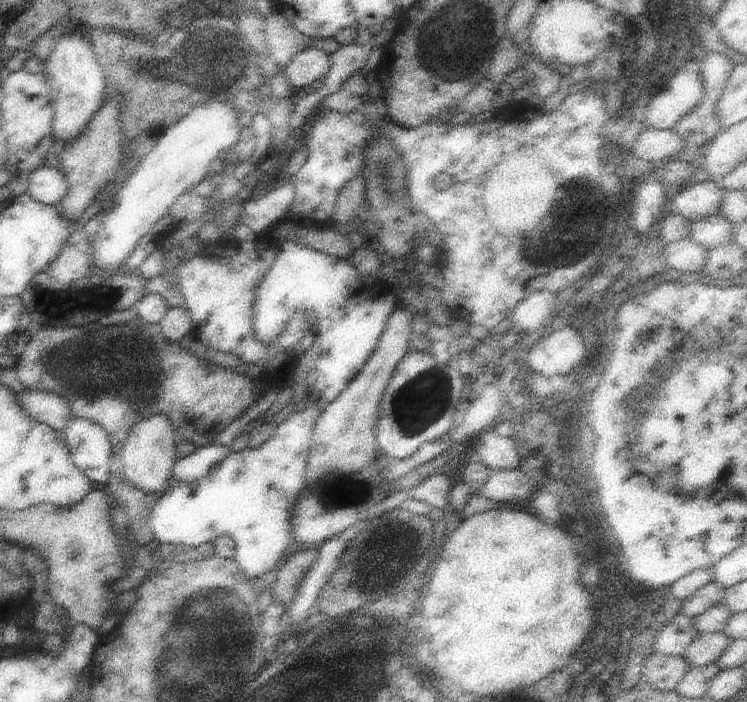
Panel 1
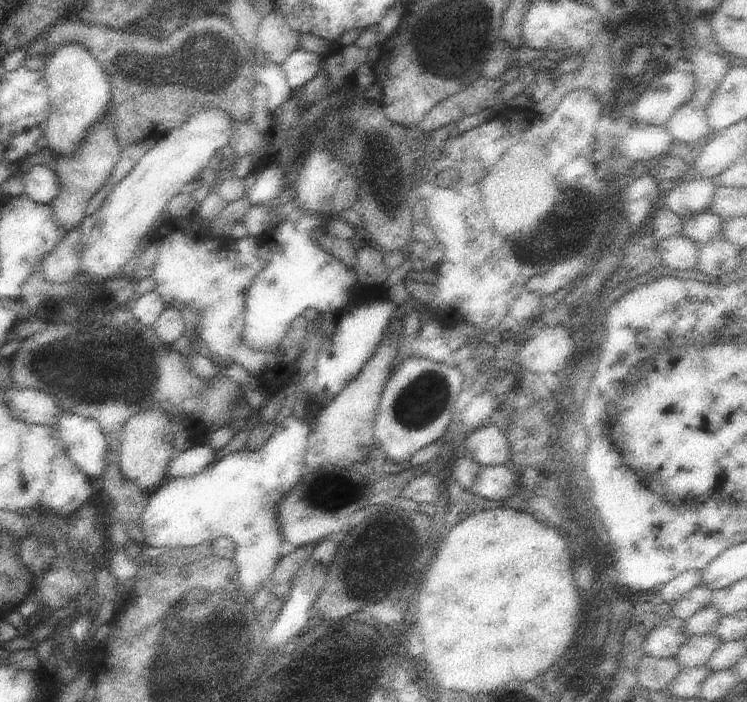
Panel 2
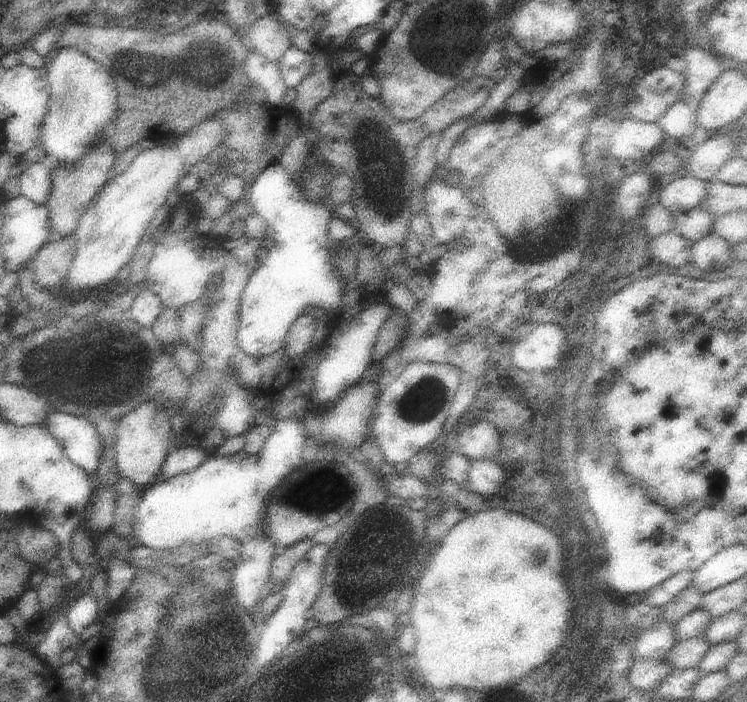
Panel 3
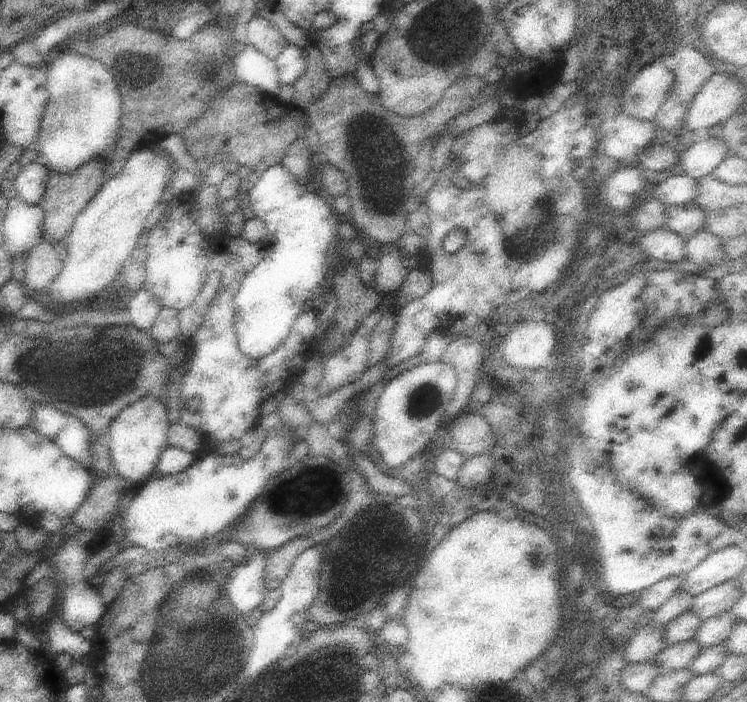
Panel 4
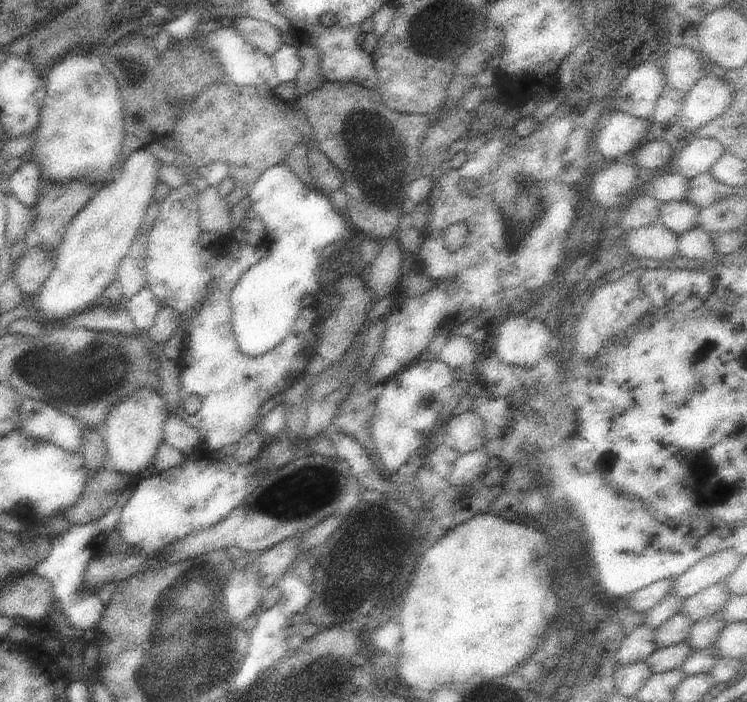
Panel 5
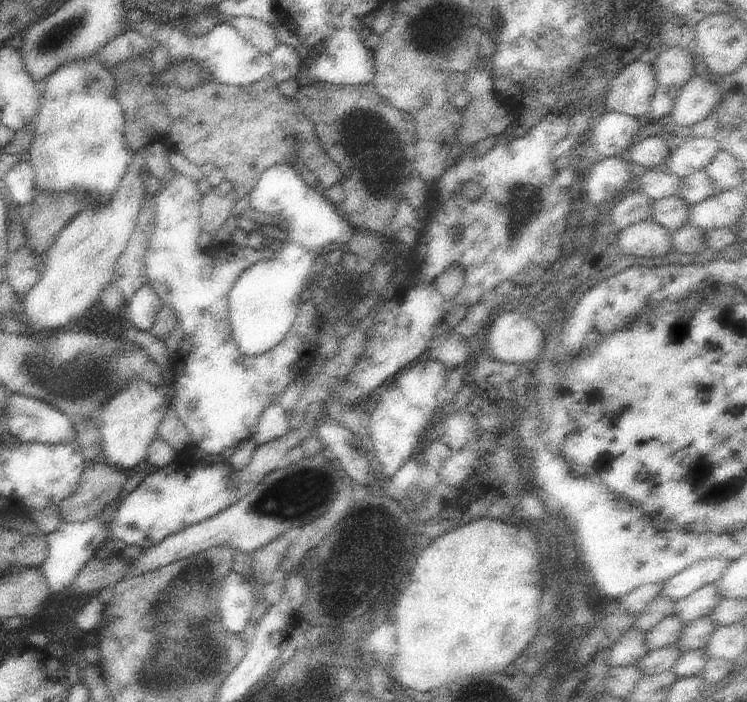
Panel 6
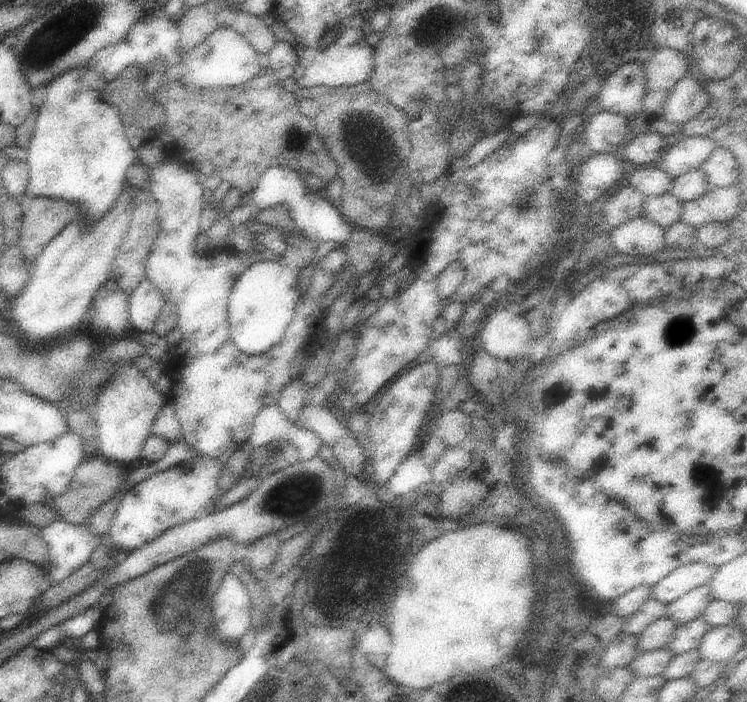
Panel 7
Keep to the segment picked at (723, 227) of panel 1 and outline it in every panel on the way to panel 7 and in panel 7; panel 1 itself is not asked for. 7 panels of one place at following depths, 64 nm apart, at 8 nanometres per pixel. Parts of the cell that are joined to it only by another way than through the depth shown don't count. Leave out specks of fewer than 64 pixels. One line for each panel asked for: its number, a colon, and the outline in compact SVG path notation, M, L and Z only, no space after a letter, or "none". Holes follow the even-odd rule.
2: M699 212L691 218L681 218L681 230L685 238L697 242L699 246L709 240L725 238L721 232L721 218L711 212Z
3: M701 208L677 210L677 212L671 212L671 218L673 218L673 232L689 240L691 244L707 234L713 234L711 230L713 216L709 212L703 212Z
4: M691 202L687 206L665 206L665 224L673 234L679 234L679 238L685 242L689 236L693 236L699 230L705 230L705 216L703 210Z
5: M687 200L667 202L667 204L661 204L659 208L659 220L675 236L683 236L691 228L699 226L699 210Z
6: M681 196L653 200L653 222L665 226L671 234L689 224L689 204Z
7: M663 194L659 198L649 196L645 198L645 218L659 224L661 228L671 228L673 224L679 224L683 220L683 202L669 194Z

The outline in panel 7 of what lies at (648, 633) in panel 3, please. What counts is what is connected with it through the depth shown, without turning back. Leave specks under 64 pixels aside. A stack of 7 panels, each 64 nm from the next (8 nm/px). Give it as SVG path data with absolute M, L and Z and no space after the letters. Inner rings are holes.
M623 634L607 646L605 654L601 656L601 668L607 672L615 668L627 668L639 654L643 654L639 648L639 636Z

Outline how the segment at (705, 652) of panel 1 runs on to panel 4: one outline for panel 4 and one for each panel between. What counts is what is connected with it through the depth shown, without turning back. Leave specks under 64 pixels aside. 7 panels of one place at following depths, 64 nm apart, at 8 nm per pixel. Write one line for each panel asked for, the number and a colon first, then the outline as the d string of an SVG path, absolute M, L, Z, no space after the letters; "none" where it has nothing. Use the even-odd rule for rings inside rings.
2: M693 636L689 638L677 652L677 664L681 664L683 668L703 668L709 664L709 660L713 658L713 654L719 650L719 646L723 644L721 638L713 636Z
3: M701 634L699 638L687 638L687 642L677 642L669 654L667 654L667 664L673 666L675 670L689 670L689 668L697 668L699 662L703 660L703 656L709 650L709 642L705 640L705 636Z
4: M695 636L691 640L685 640L681 644L671 644L667 648L663 648L657 656L655 656L655 664L661 670L689 670L691 662L699 656L703 648L699 646L699 642L695 640Z

